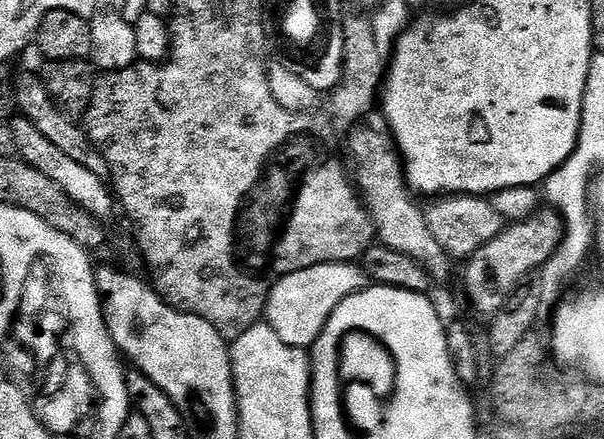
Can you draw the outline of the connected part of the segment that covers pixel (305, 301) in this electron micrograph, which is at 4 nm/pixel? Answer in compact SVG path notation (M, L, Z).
M330 262L317 264L313 268L301 268L301 272L293 272L272 286L267 297L265 322L290 346L310 348L321 336L325 324L329 324L329 316L351 294L366 290L369 285L367 274L362 265L349 262Z

